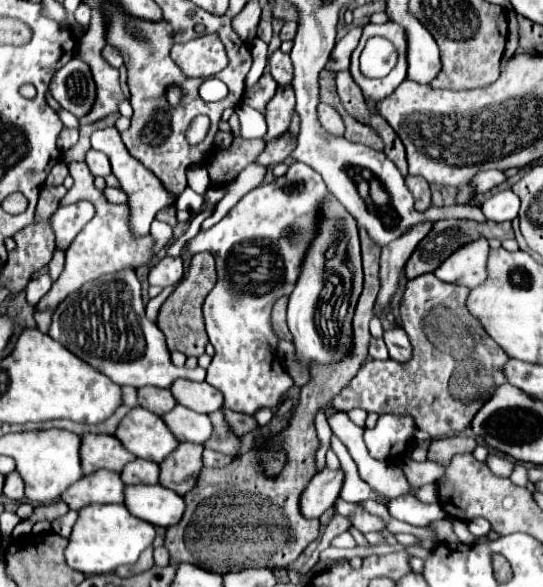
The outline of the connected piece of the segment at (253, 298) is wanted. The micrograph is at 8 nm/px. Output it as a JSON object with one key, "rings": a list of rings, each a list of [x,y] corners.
{"rings":[[[295,161],[283,177],[249,191],[217,225],[201,231],[187,243],[189,255],[195,255],[199,251],[211,251],[217,261],[219,279],[203,305],[207,335],[211,345],[215,347],[215,357],[207,369],[207,383],[223,393],[227,409],[245,415],[255,415],[259,409],[275,409],[281,405],[283,397],[293,385],[291,375],[287,371],[279,371],[279,337],[271,325],[271,309],[279,297],[293,291],[295,281],[299,279],[303,257],[307,255],[315,233],[319,231],[323,197],[329,197],[329,189],[319,177],[319,173],[315,173],[309,165]]]}

